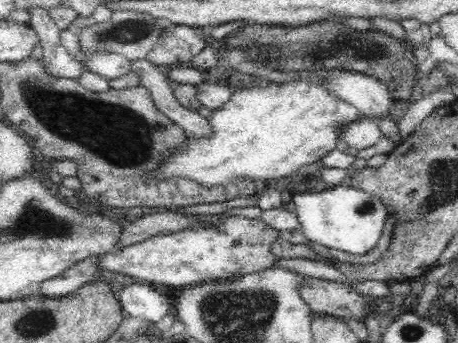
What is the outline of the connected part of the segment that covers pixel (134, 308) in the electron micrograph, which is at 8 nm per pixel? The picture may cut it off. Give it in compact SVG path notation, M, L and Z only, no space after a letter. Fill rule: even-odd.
M137 282L118 290L119 303L122 309L141 319L145 324L157 323L170 312L172 302L169 296L157 292L157 289Z

